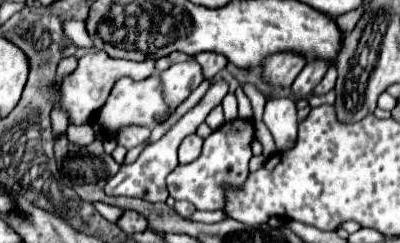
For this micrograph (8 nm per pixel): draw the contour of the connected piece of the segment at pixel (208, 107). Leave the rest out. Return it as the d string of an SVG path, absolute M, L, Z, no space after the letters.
M224 79L212 83L210 89L206 91L206 95L200 99L200 103L198 103L196 107L192 107L188 113L184 113L184 115L164 133L162 139L158 139L156 143L148 145L148 147L138 155L138 159L136 159L134 163L128 163L128 165L124 163L124 165L120 165L120 171L118 171L118 173L106 183L106 187L104 187L106 195L114 195L114 197L120 197L120 195L122 195L122 197L138 197L138 199L144 199L144 201L148 201L148 203L160 203L160 201L164 203L164 201L168 199L166 177L170 175L172 169L178 167L178 155L176 155L178 145L182 143L184 137L188 137L190 133L196 133L198 125L204 123L204 119L208 117L208 113L210 113L214 107L218 107L218 105L222 103L222 99L224 99L226 93L228 93L228 83L226 83Z

